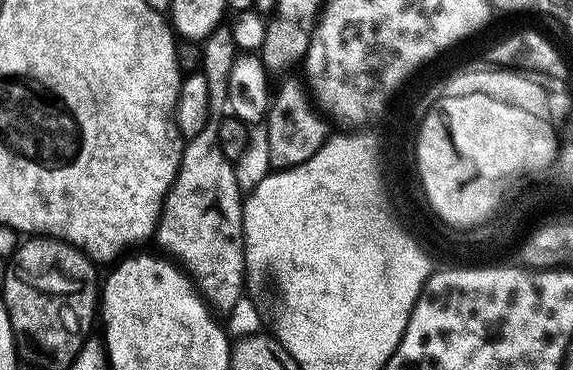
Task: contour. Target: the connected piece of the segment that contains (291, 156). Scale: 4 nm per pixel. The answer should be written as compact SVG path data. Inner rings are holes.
M286 79L279 87L277 84L270 101L270 113L264 120L266 147L270 150L270 159L274 162L275 168L300 165L326 144L328 130L326 131L325 117L327 116L317 109L319 110L305 82L302 84L298 79Z

